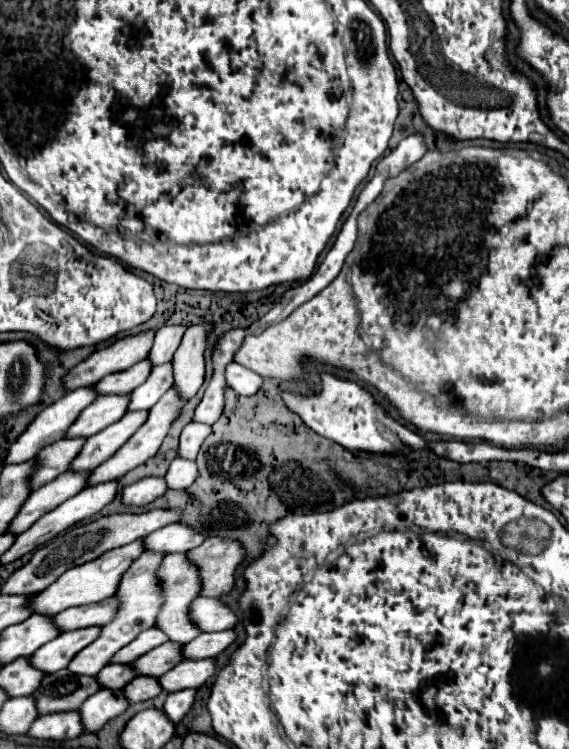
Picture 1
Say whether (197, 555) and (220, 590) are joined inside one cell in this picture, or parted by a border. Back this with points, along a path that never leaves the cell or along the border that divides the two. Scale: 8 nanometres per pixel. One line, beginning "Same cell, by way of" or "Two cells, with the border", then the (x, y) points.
Same cell, by way of (210, 573)

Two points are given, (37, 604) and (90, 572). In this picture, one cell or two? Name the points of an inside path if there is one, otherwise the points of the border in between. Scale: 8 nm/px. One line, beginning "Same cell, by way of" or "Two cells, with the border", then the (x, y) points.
Same cell, by way of (65, 589)

